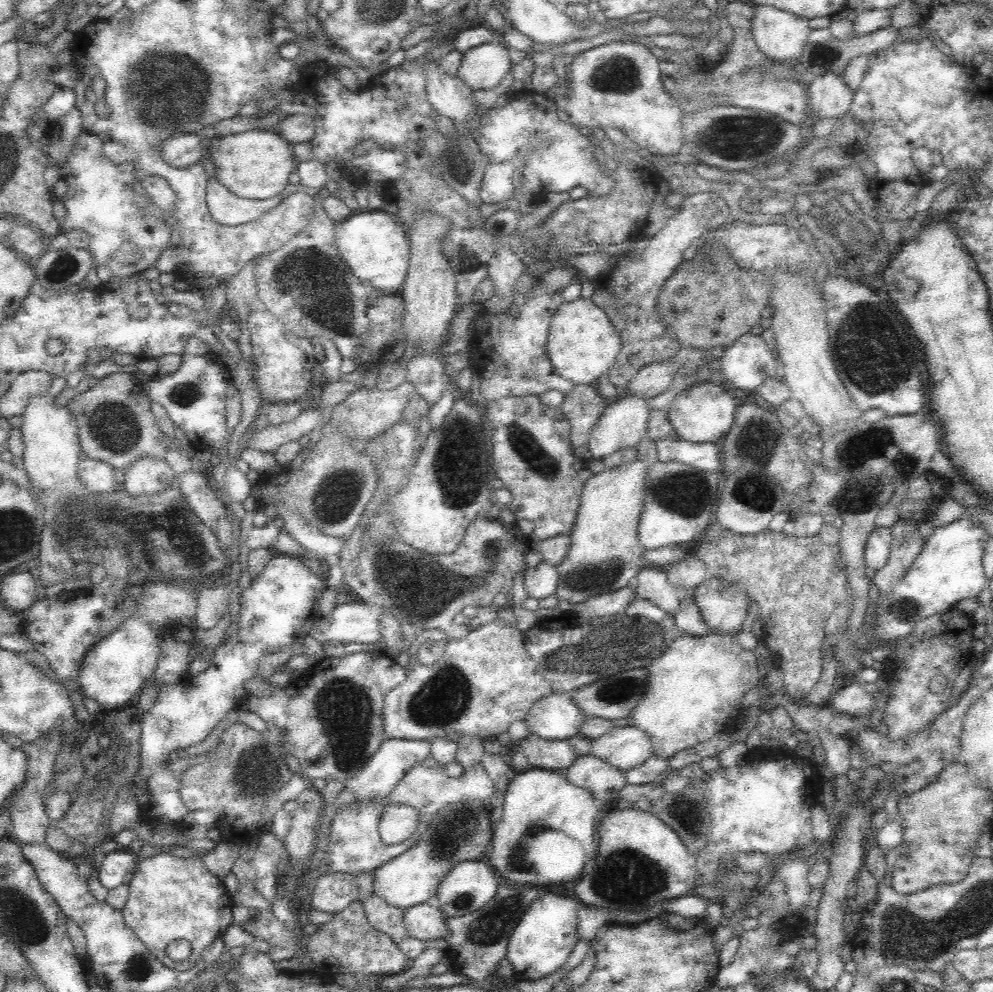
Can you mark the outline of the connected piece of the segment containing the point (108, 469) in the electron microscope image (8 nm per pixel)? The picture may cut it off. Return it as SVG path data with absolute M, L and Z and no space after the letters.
M85 456L78 462L78 478L87 492L110 492L118 484L117 476L115 469L106 462Z

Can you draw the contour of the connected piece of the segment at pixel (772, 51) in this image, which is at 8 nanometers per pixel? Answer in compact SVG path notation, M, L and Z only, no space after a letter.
M758 5L752 20L752 34L755 43L766 61L774 64L796 65L797 59L803 54L804 44L810 36L810 19L780 10L772 6Z

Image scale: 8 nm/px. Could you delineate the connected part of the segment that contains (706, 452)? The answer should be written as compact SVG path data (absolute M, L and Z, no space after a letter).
M674 432L656 441L657 456L661 462L677 461L699 470L716 472L722 466L722 454L716 444L685 442Z

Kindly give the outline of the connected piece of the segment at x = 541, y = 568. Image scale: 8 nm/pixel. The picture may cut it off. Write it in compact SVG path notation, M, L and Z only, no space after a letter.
M542 561L535 567L526 568L522 574L528 597L540 600L540 598L546 598L555 593L559 577L555 566Z

